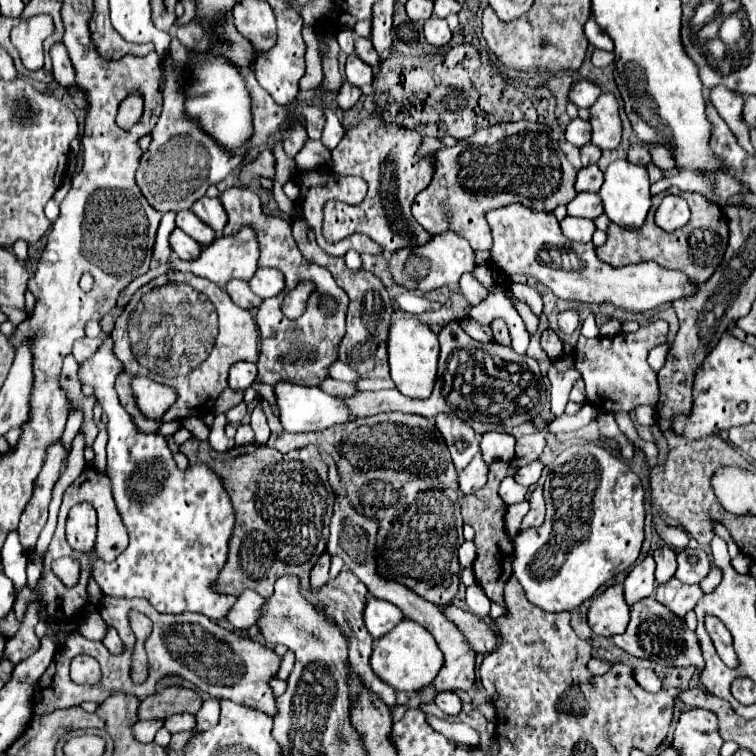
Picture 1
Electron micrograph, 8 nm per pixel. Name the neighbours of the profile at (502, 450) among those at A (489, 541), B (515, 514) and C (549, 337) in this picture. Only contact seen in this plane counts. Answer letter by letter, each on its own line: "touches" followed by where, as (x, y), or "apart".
A: touches (500, 460)
B: apart
C: apart

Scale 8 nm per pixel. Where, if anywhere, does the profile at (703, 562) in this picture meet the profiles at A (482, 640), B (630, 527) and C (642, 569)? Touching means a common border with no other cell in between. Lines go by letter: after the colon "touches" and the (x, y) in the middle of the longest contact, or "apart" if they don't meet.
A: apart
B: apart
C: apart

